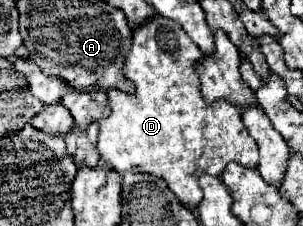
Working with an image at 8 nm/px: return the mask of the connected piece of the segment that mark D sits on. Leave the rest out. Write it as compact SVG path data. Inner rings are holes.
M154 16L154 20L142 24L134 30L132 50L124 62L124 76L136 86L136 94L124 94L120 90L108 90L108 102L112 114L106 120L100 120L100 136L98 150L106 168L124 172L146 172L156 178L166 180L168 188L176 194L182 206L194 210L202 200L202 188L198 184L198 176L210 174L220 176L230 162L238 162L246 168L256 168L258 164L258 146L250 134L244 132L242 110L232 106L230 102L222 104L206 104L200 94L200 80L196 80L196 72L192 72L192 64L200 60L200 48L184 34L180 24Z

